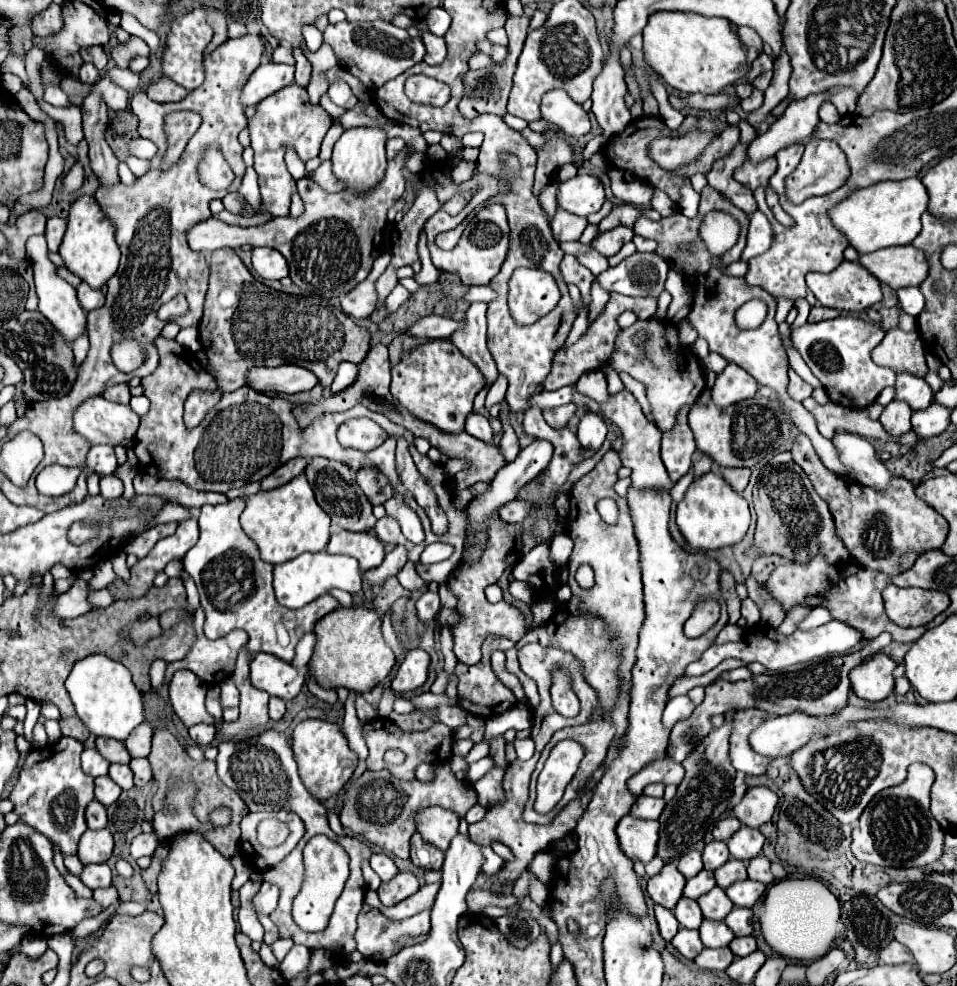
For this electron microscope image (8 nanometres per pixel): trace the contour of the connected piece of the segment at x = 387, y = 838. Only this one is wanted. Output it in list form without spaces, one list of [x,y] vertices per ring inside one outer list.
[[[450,765],[436,767],[436,779],[432,783],[400,781],[390,775],[388,769],[382,771],[364,771],[364,775],[348,789],[344,809],[340,813],[340,821],[346,829],[356,835],[362,835],[370,843],[378,845],[384,853],[396,855],[400,859],[410,859],[410,839],[416,832],[412,813],[420,807],[438,805],[442,809],[454,811],[458,817],[464,817],[472,805],[478,803],[478,795],[470,783],[458,781],[450,771]]]

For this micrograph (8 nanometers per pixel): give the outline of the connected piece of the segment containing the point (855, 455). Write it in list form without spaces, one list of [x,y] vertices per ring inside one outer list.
[[[836,433],[832,437],[832,443],[844,467],[856,473],[862,485],[868,485],[874,489],[888,487],[892,473],[884,467],[880,459],[876,459],[874,447],[864,437],[854,433]]]

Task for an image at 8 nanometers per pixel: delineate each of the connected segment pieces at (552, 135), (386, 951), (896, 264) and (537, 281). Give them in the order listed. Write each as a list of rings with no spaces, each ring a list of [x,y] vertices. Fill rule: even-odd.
[[[544,131],[542,137],[546,139],[546,143],[538,149],[538,169],[536,169],[534,191],[542,191],[548,183],[556,181],[554,171],[558,171],[558,167],[562,167],[564,163],[572,163],[576,155],[574,147],[568,145],[556,131]],[[556,159],[560,159],[560,163]]]
[[[364,905],[358,915],[358,951],[370,961],[386,961],[398,951],[398,937],[420,935],[430,929],[430,911],[404,921],[388,921],[378,909]]]
[[[914,245],[886,247],[860,257],[860,263],[870,269],[878,281],[888,283],[892,289],[918,287],[928,275],[928,257]]]
[[[520,267],[510,277],[508,309],[518,325],[530,325],[544,317],[560,298],[554,277],[542,269]]]

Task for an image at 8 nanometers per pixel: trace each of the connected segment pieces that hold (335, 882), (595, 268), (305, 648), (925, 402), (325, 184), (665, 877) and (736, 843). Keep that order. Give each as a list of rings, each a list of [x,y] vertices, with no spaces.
[[[324,835],[312,837],[304,847],[304,865],[306,865],[306,877],[302,883],[302,891],[294,899],[294,921],[302,931],[324,931],[328,925],[328,919],[332,915],[334,903],[340,897],[344,883],[350,877],[348,869],[348,855],[346,851],[334,843],[332,839]]]
[[[592,249],[590,253],[586,253],[586,255],[576,255],[576,257],[578,257],[580,263],[584,263],[594,275],[600,275],[602,271],[608,269],[608,259],[596,253],[594,249]]]
[[[306,633],[296,645],[296,655],[294,661],[290,661],[290,665],[294,665],[296,669],[306,669],[306,663],[312,657],[312,647],[316,644],[316,636],[314,633]]]
[[[902,373],[896,379],[896,395],[894,399],[900,399],[908,403],[914,411],[926,409],[932,403],[932,389],[928,383],[920,377],[912,377],[910,373]]]
[[[322,163],[312,175],[310,175],[322,189],[326,189],[326,193],[338,193],[342,191],[342,183],[332,175],[332,163]]]
[[[666,863],[658,875],[654,875],[648,881],[648,895],[656,905],[662,905],[666,909],[674,909],[678,899],[682,897],[684,889],[684,875],[676,869],[674,863]]]
[[[742,827],[738,833],[734,833],[732,839],[728,839],[728,851],[738,861],[750,861],[762,853],[764,835],[758,829]]]

